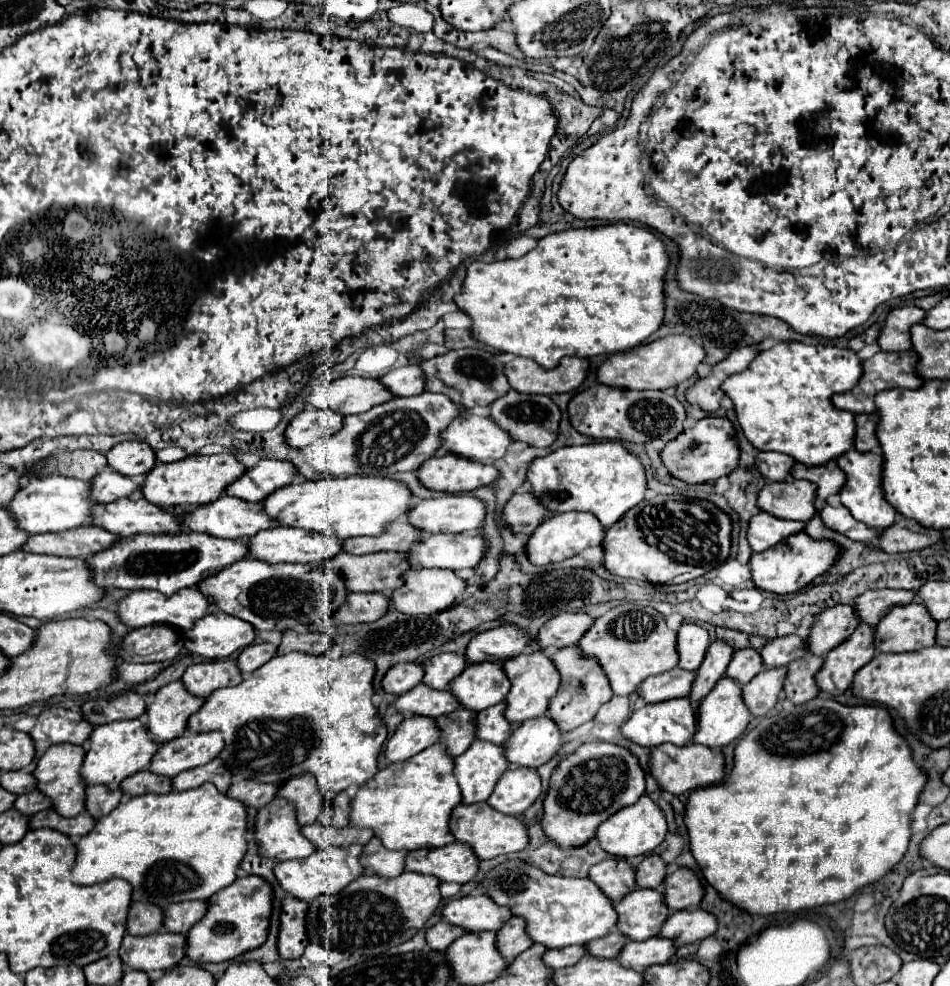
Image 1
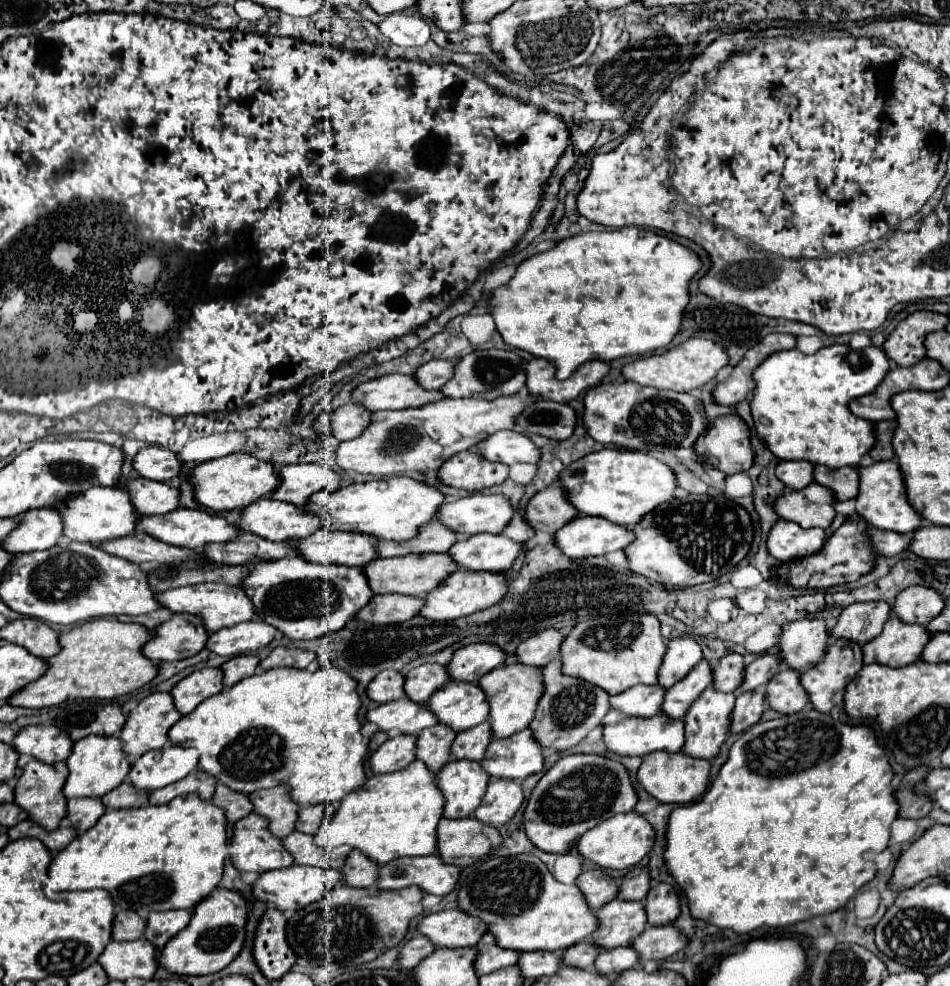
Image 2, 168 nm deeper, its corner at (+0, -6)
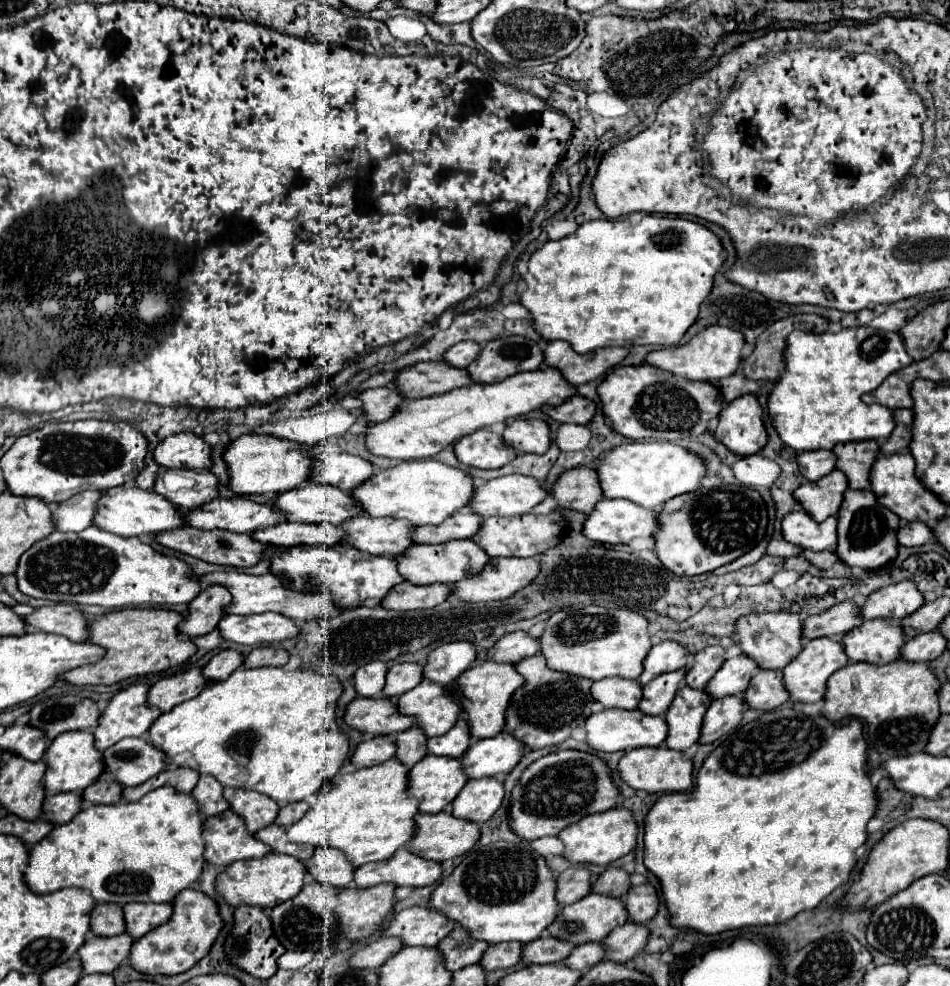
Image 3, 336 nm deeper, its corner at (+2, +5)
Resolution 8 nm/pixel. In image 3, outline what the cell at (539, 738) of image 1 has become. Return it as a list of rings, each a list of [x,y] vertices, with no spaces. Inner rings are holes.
[[[500,732],[498,736],[476,740],[468,754],[462,756],[462,764],[470,778],[498,776],[514,770],[526,752],[528,748],[510,732]]]

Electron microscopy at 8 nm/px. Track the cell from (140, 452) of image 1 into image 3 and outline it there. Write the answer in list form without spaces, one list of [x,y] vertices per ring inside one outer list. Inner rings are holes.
[[[180,432],[164,438],[156,450],[154,460],[162,468],[210,468],[210,446],[196,434]],[[180,464],[196,464],[196,466],[180,466]]]

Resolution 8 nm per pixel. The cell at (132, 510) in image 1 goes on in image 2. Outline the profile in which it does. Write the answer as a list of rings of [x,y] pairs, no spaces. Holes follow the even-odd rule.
[[[176,509],[172,513],[166,515],[150,515],[150,517],[142,517],[138,523],[138,531],[148,533],[154,539],[162,539],[164,543],[172,543],[176,547],[188,547],[194,551],[202,551],[202,547],[206,547],[206,543],[226,543],[230,539],[234,539],[240,529],[236,523],[228,521],[222,515],[210,515],[206,511],[200,509]]]

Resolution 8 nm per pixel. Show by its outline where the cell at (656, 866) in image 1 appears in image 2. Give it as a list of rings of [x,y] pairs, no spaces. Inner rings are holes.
[[[634,867],[624,875],[624,879],[620,883],[620,889],[618,889],[618,895],[624,901],[644,901],[648,889],[650,889],[648,871]]]

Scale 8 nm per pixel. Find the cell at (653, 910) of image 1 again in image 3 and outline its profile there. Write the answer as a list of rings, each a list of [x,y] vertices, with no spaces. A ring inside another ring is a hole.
[[[588,894],[582,900],[564,906],[558,920],[554,920],[548,926],[548,934],[560,940],[568,940],[572,944],[584,944],[584,942],[600,942],[604,940],[616,926],[622,926],[628,922],[628,910],[626,904],[620,898],[608,898],[604,894]]]

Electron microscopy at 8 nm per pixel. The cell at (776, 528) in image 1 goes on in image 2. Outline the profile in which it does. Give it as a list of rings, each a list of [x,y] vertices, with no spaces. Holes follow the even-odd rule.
[[[780,519],[768,535],[768,551],[778,561],[796,561],[824,547],[824,529],[802,529],[798,523]]]

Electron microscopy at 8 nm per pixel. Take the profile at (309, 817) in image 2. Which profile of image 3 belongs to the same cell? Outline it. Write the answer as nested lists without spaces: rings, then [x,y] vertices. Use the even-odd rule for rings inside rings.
[[[290,802],[280,808],[276,824],[290,828],[290,824],[296,824],[308,812],[308,808],[310,808],[310,804],[306,804],[306,802]]]

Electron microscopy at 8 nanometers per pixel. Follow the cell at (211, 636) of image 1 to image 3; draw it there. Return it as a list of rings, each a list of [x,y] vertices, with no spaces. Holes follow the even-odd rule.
[[[264,612],[250,616],[224,616],[218,622],[218,630],[228,642],[264,646],[296,636],[298,626],[278,612]]]

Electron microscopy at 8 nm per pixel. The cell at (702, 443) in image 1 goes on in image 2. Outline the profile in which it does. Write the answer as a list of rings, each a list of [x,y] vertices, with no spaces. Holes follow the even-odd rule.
[[[736,413],[712,421],[694,447],[698,455],[710,455],[706,457],[706,461],[726,475],[748,471],[754,463],[750,429],[746,421]]]

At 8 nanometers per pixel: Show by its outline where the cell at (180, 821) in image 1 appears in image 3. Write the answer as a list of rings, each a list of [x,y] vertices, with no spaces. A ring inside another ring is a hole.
[[[162,786],[162,788],[156,788],[152,792],[148,792],[144,798],[140,798],[138,802],[120,802],[120,804],[88,804],[86,808],[82,808],[74,820],[70,824],[62,824],[62,826],[56,826],[40,844],[32,846],[30,850],[30,862],[28,862],[28,868],[24,870],[24,880],[26,884],[30,886],[32,892],[36,894],[48,894],[48,892],[54,892],[54,890],[60,890],[60,888],[66,888],[66,886],[74,886],[74,888],[84,888],[84,890],[90,890],[94,900],[97,903],[111,902],[116,904],[128,904],[128,902],[118,902],[118,900],[134,900],[134,902],[172,902],[176,898],[178,892],[186,890],[190,884],[194,884],[202,870],[204,870],[204,850],[206,850],[206,842],[204,842],[204,816],[200,812],[200,806],[196,804],[196,800],[192,800],[190,794],[184,794],[184,792],[176,792],[174,788],[170,786]]]

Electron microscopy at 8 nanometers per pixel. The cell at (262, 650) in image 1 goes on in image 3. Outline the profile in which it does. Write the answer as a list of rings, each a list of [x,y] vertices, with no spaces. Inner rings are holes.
[[[222,650],[208,662],[208,666],[204,668],[204,676],[208,682],[220,682],[220,680],[226,680],[242,664],[244,664],[244,656],[240,652]]]

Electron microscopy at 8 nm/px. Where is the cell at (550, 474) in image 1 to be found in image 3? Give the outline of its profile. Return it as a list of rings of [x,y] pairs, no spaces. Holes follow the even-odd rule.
[[[628,442],[604,450],[598,460],[596,474],[604,498],[624,498],[642,508],[660,508],[664,500],[696,490],[704,478],[704,464],[696,454],[664,442]]]

